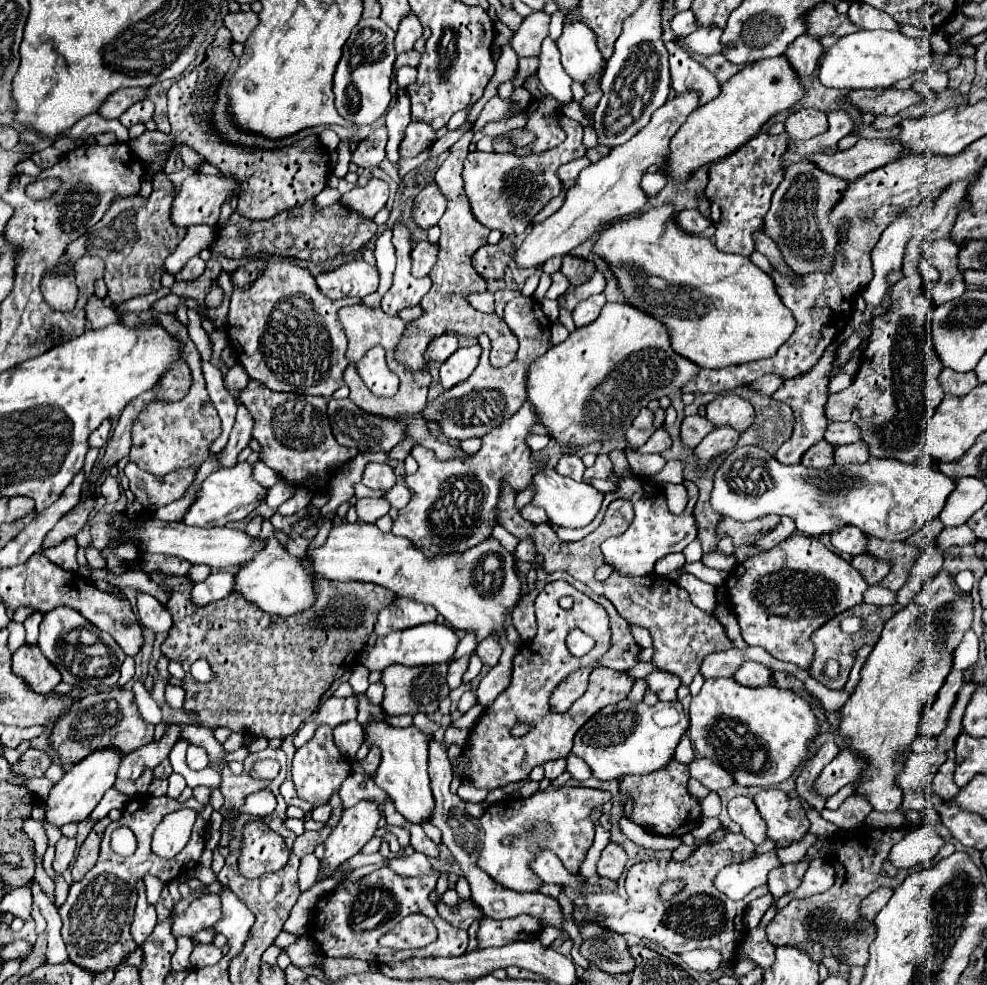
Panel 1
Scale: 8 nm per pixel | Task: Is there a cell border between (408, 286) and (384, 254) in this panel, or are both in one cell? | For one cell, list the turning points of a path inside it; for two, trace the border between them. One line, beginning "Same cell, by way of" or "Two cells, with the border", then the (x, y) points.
Two cells, with the border (382, 296), (391, 287), (391, 276), (393, 276), (396, 264), (395, 249), (391, 242), (393, 237), (391, 229)

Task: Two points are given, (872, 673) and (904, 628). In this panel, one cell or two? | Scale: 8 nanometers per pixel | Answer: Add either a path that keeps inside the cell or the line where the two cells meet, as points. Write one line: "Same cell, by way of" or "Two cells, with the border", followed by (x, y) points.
Same cell, by way of (883, 648)

